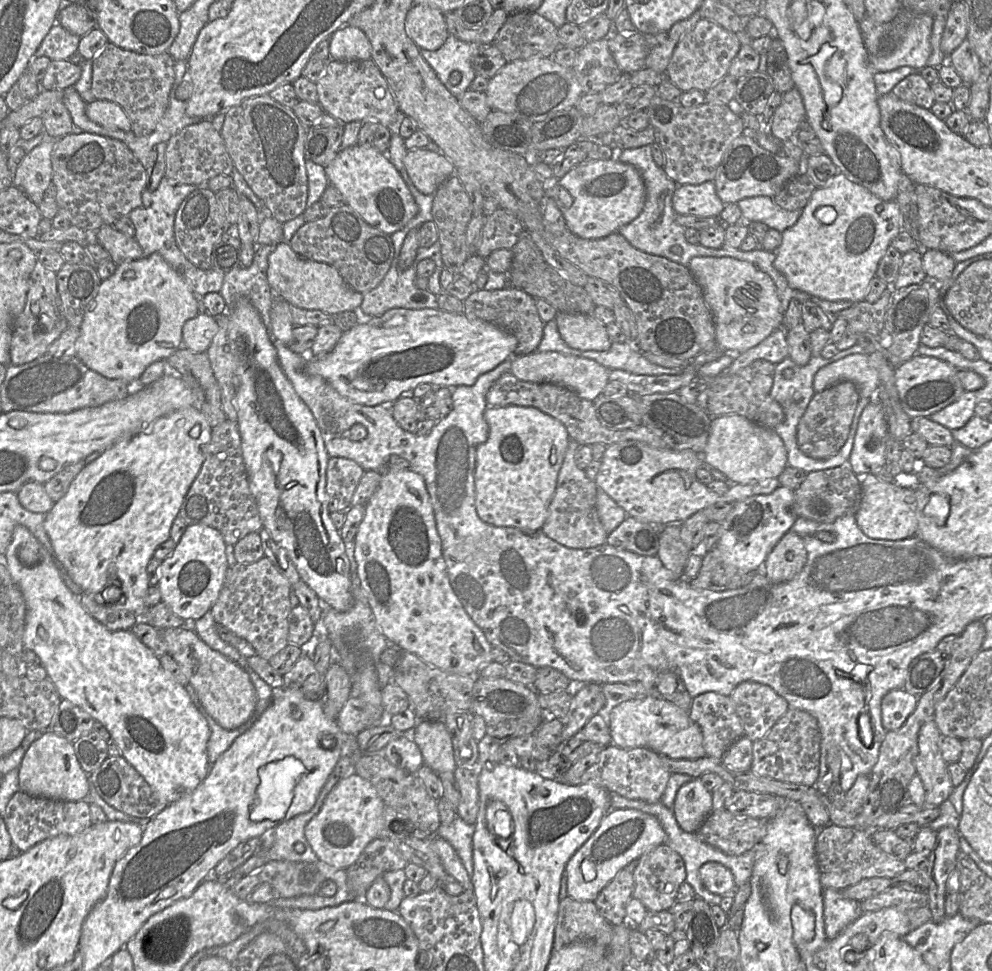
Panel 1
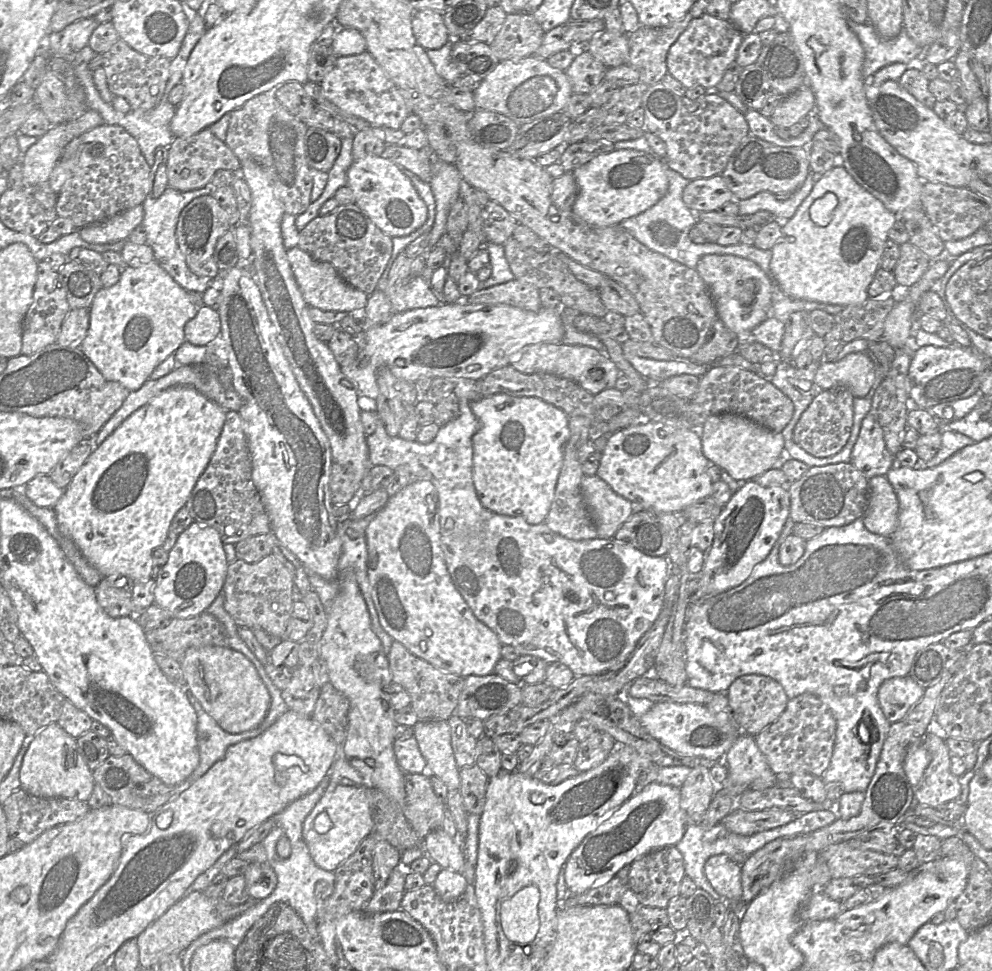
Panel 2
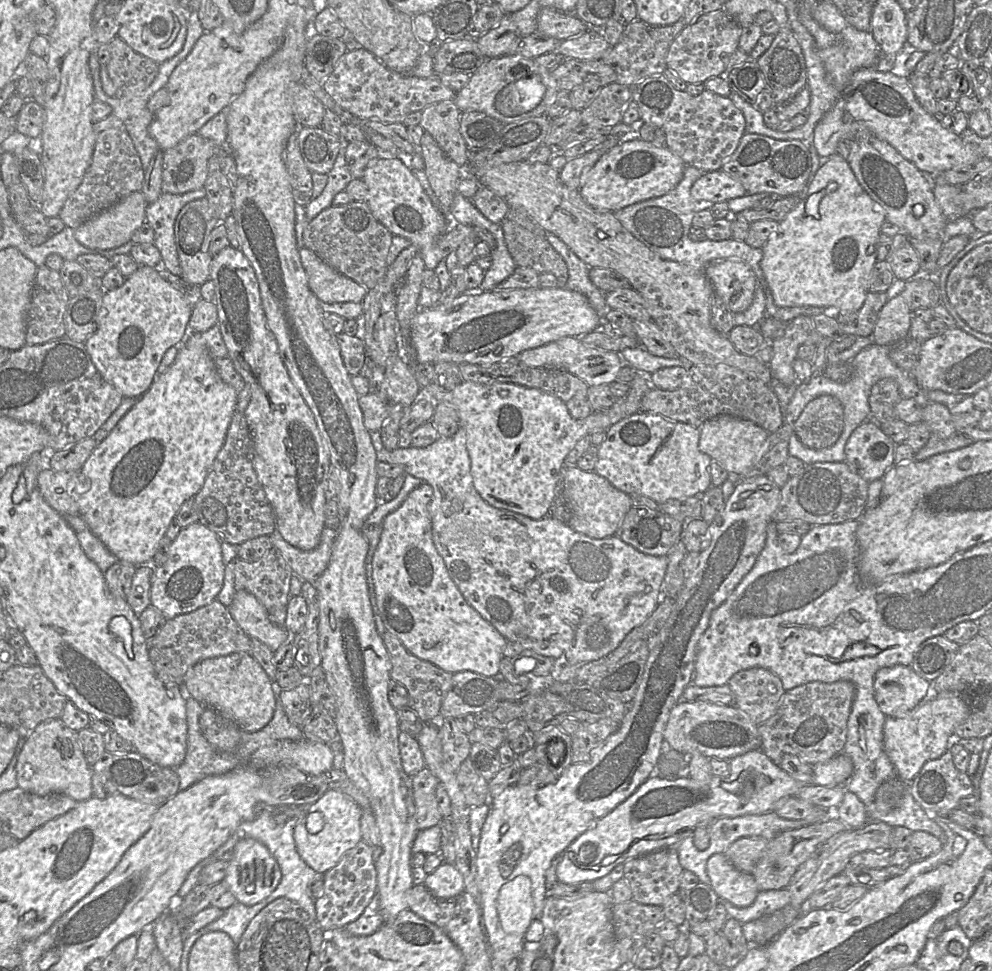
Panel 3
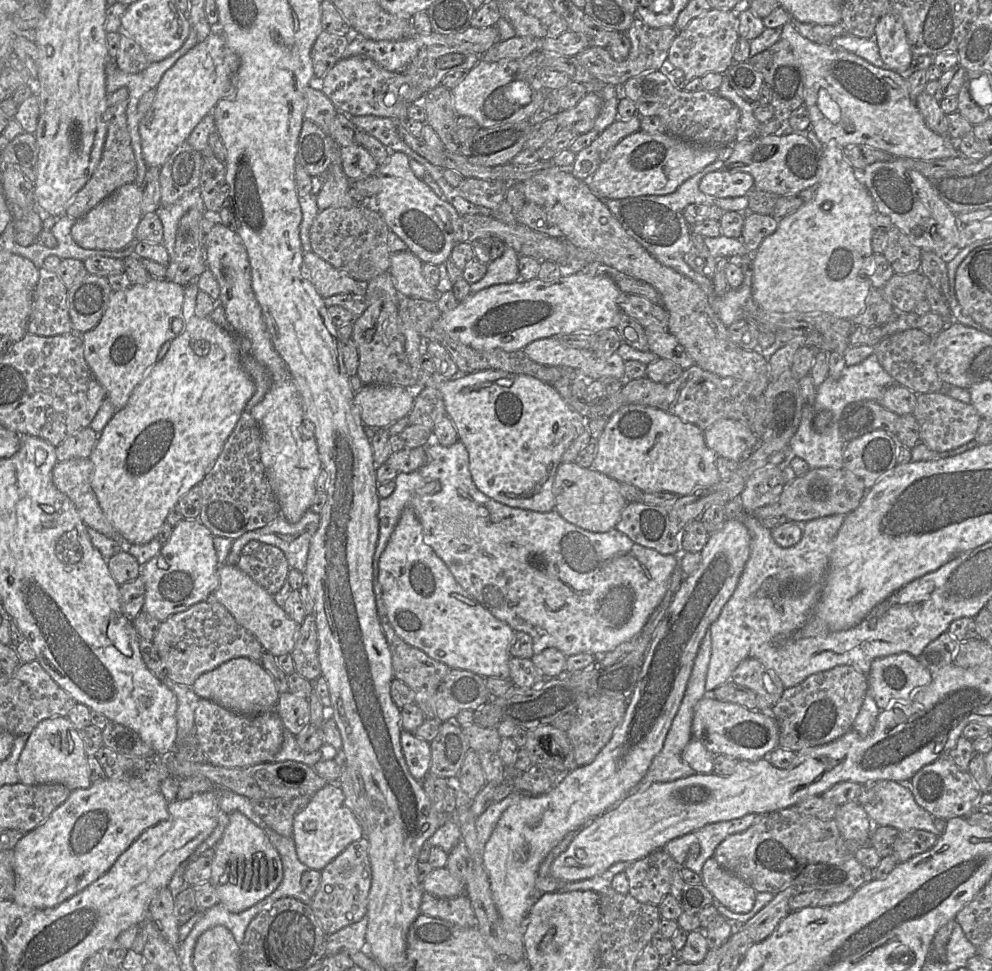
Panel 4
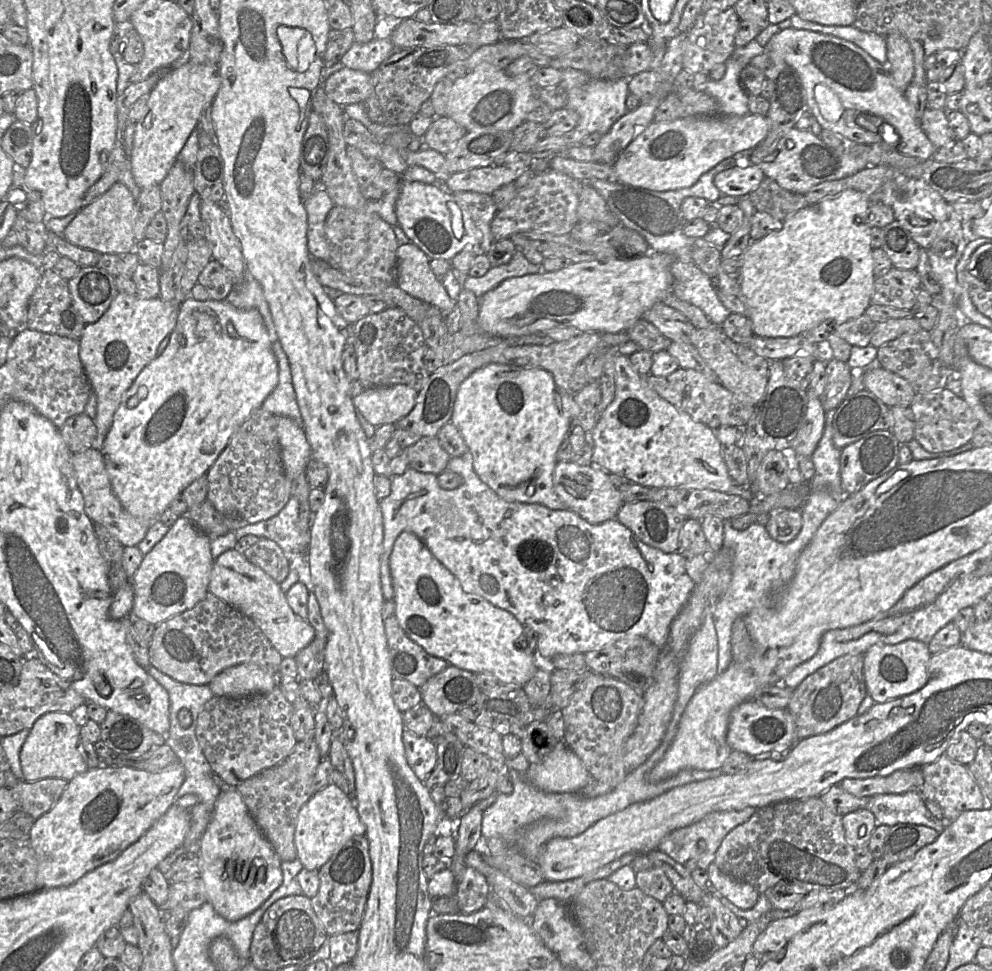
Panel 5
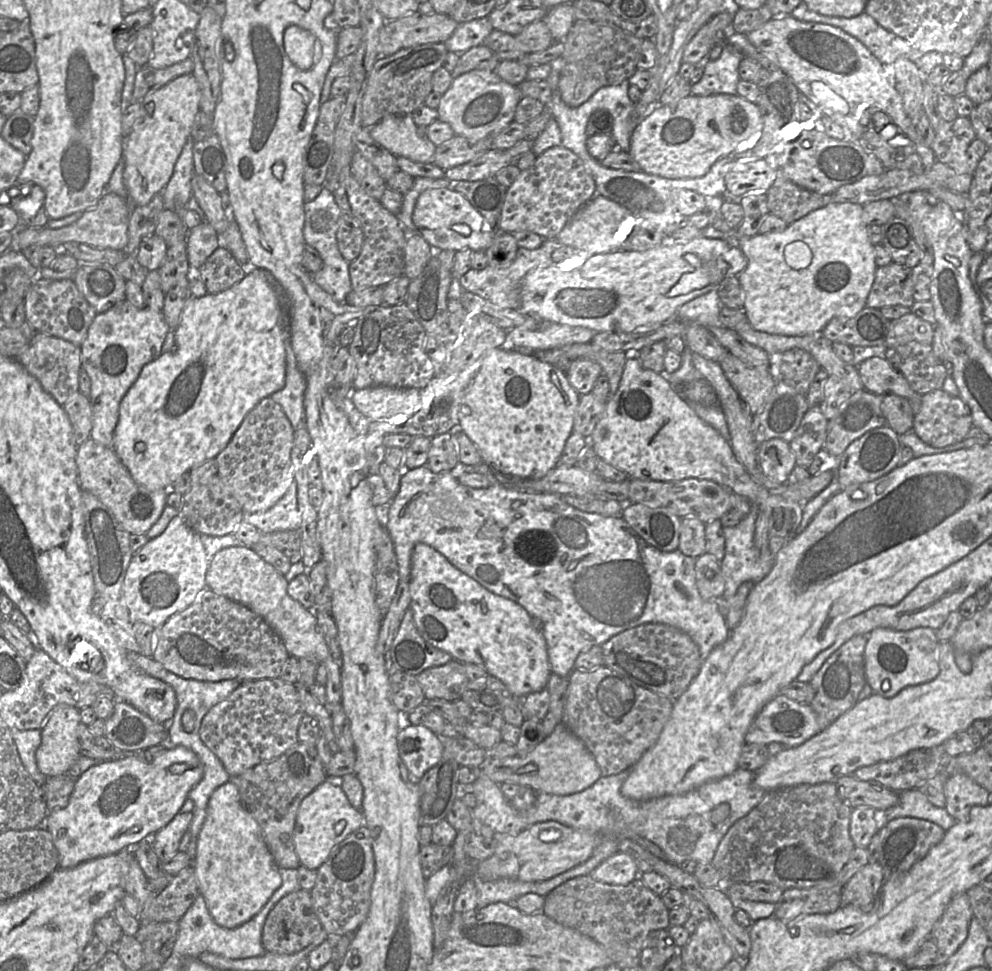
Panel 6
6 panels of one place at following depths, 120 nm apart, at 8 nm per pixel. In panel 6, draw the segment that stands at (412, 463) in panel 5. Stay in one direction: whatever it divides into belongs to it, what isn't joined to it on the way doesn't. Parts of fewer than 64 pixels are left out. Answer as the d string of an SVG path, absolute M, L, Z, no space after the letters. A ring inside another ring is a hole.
M451 432L440 433L430 437L424 466L433 472L450 471L457 460Z

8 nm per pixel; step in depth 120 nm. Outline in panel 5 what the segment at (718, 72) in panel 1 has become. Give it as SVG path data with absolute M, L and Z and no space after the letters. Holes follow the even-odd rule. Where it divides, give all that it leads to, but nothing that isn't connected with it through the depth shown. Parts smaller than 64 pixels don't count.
M734 7L724 11L701 13L693 26L686 32L686 48L683 56L683 68L693 74L709 73L716 65L725 63L735 50L735 37L740 19Z

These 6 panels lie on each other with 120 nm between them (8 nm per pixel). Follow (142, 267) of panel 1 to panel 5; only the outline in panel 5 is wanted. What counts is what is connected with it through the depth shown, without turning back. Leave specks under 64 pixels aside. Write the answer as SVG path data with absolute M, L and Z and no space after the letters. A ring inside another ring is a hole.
M187 232L186 237L188 257L185 273L173 301L166 302L160 297L141 299L137 295L118 293L103 316L97 322L85 326L79 339L80 361L91 389L97 396L94 422L99 441L103 441L111 429L114 415L126 392L142 370L157 358L157 350L163 339L174 331L180 306L190 296L200 273L212 259L206 238L190 239Z

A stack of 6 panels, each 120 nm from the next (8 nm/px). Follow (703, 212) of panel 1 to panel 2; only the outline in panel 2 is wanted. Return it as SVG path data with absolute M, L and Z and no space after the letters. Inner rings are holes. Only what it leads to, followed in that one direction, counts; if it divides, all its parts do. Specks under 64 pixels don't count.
M721 175L692 180L684 188L682 200L694 213L715 212L728 202L737 203Z

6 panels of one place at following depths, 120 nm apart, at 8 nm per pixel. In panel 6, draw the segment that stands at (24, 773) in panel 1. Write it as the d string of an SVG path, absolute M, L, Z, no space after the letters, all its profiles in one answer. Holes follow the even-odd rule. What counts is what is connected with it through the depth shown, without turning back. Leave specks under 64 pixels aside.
M58 704L46 715L41 727L41 744L35 759L39 771L46 777L58 776L70 771L81 756L76 730L80 723L79 710L67 704Z

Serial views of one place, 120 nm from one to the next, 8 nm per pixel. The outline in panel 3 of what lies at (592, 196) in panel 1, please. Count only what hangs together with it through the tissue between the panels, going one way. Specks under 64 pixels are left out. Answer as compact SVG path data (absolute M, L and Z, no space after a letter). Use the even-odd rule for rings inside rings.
M642 139L628 140L613 147L597 161L579 192L592 208L616 212L669 193L681 181L685 166L683 160L667 147L659 148Z

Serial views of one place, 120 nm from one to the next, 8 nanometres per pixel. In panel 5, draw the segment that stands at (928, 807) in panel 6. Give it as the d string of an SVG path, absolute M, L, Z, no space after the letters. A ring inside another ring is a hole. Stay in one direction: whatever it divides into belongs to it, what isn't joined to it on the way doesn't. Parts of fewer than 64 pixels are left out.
M919 790L904 793L884 793L868 799L869 810L874 814L877 825L889 827L899 823L928 826L939 834L948 826L946 819L936 818L927 808Z

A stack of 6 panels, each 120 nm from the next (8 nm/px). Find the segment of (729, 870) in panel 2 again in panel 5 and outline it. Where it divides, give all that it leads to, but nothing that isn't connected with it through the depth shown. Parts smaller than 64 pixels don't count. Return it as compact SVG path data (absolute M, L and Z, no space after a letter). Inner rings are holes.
M714 862L707 868L710 888L732 902L740 909L751 909L757 902L759 893L750 884L724 874Z

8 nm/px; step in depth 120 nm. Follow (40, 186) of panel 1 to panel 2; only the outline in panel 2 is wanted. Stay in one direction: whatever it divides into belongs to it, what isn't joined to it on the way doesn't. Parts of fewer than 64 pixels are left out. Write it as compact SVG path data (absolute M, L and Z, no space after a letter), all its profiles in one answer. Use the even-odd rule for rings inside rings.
M88 109L77 119L52 126L22 156L25 189L48 181L65 146L74 138L103 123L97 111Z

